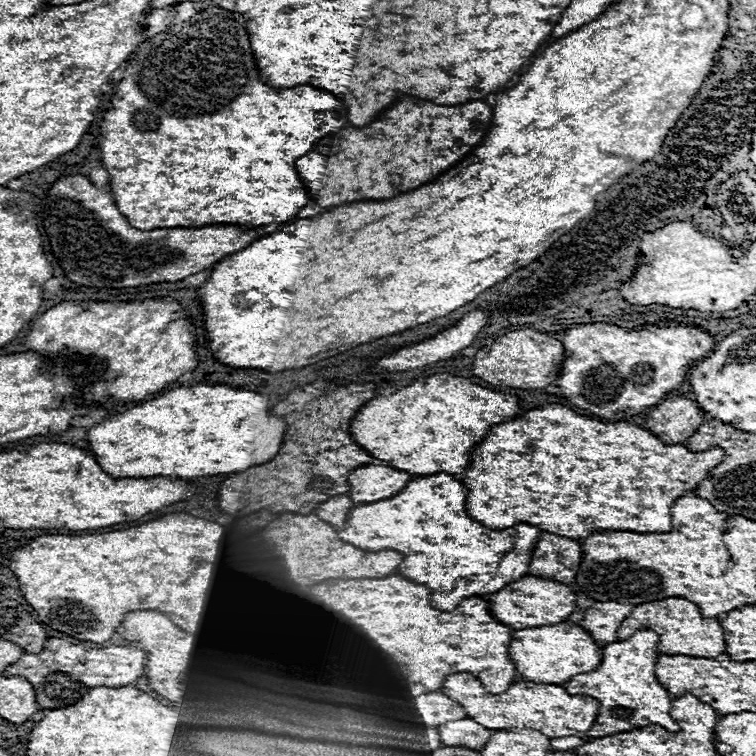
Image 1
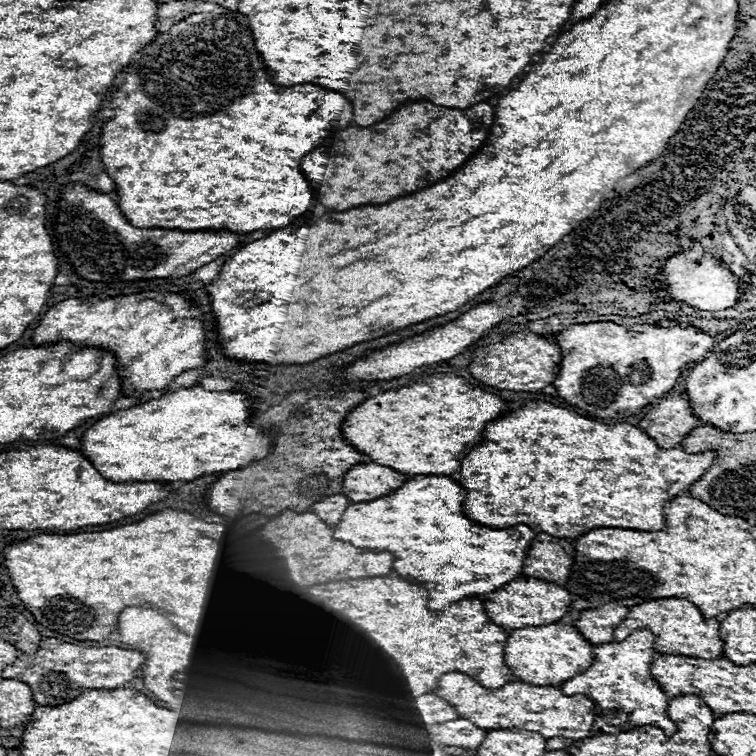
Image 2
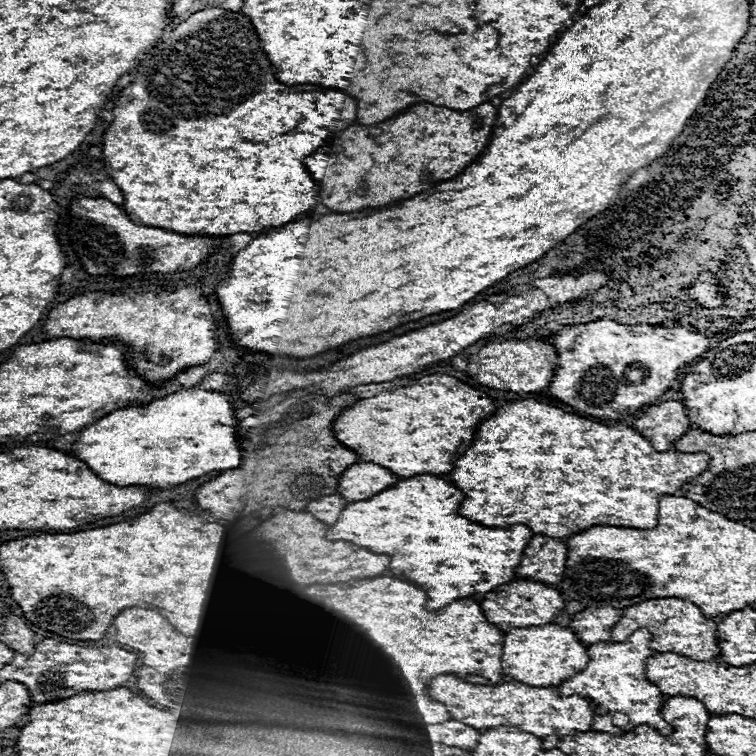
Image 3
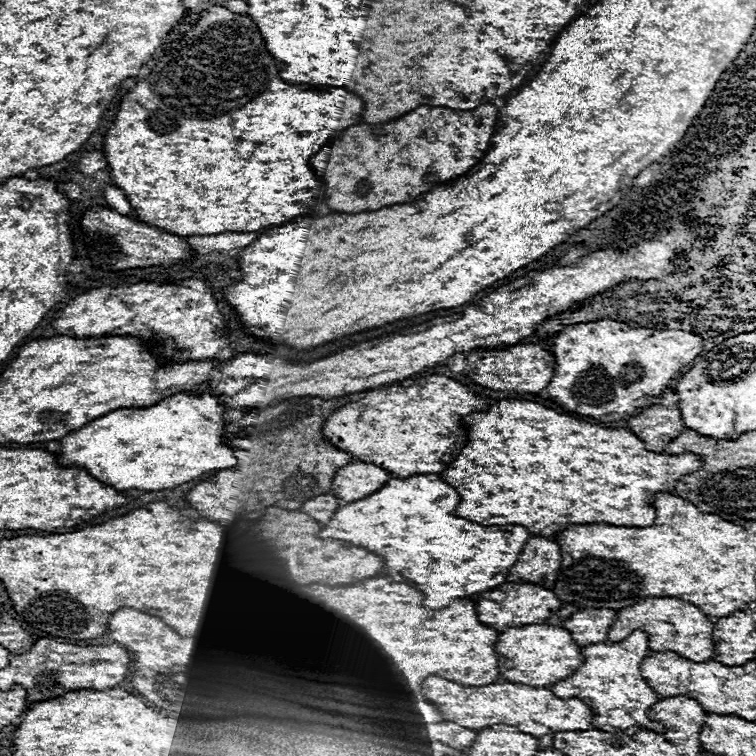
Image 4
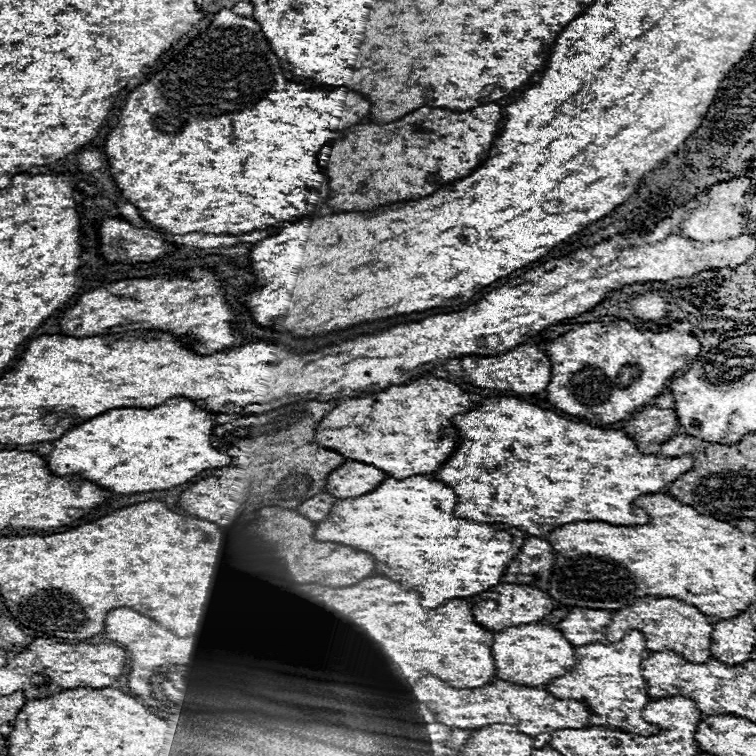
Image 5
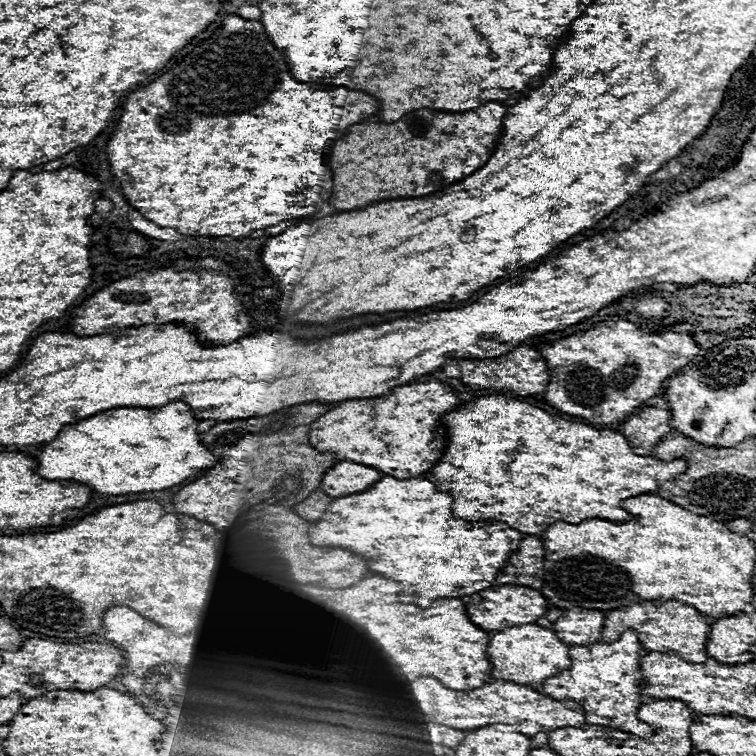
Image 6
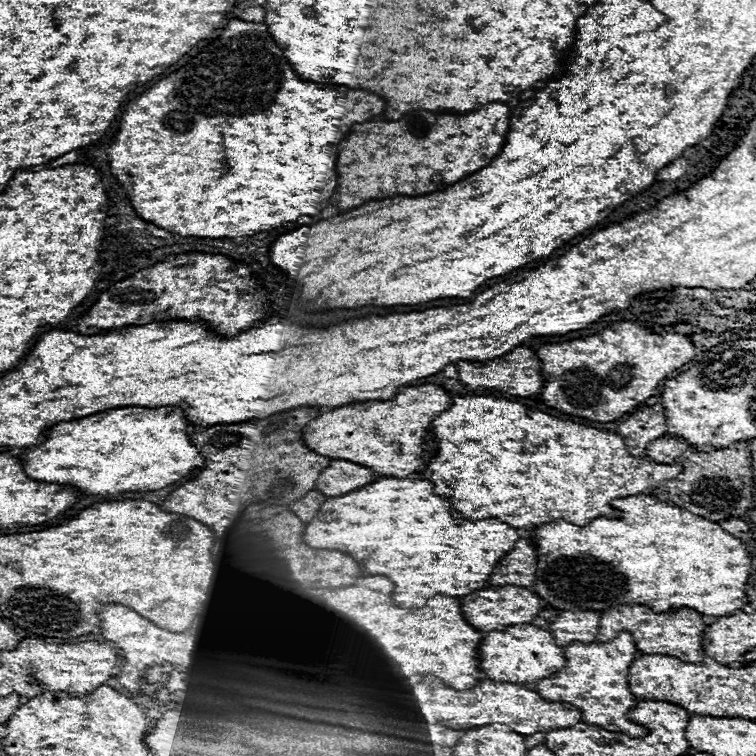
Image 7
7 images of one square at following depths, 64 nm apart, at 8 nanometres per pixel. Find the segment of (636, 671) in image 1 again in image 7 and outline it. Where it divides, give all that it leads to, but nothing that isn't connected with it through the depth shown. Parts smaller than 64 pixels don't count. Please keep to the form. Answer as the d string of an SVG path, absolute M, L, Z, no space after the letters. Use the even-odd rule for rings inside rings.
M622 632L610 642L574 642L564 652L566 668L540 680L534 688L544 700L562 700L574 704L582 712L582 720L587 724L600 726L610 732L622 732L632 738L642 738L648 734L648 728L628 720L628 712L636 706L636 698L630 692L626 676L638 654L640 650L636 648L630 632Z

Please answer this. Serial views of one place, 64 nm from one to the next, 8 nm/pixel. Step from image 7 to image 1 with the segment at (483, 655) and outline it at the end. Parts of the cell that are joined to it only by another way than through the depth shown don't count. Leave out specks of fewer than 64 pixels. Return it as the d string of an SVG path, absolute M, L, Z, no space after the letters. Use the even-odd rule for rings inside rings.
M554 624L554 626L540 626L540 628L524 628L512 634L510 642L510 658L518 668L518 674L530 682L540 684L566 684L570 676L592 672L602 664L602 648L596 640L592 640L586 630L574 624Z

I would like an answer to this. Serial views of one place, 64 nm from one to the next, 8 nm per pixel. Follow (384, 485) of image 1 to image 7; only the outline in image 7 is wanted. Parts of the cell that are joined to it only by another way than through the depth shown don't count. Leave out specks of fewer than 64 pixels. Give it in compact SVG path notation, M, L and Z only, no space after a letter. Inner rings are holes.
M332 460L330 466L318 476L316 490L320 490L326 496L340 496L354 492L356 488L364 488L366 484L378 480L378 476L380 474L366 466L346 460Z

